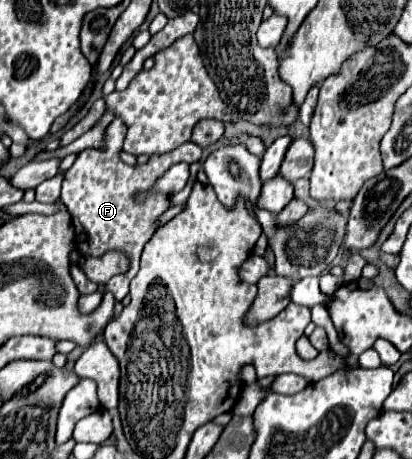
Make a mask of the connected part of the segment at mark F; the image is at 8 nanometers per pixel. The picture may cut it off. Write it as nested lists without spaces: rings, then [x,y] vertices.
[[[115,118],[107,126],[105,146],[87,148],[87,150],[79,152],[75,164],[65,174],[63,190],[61,190],[61,200],[67,204],[67,208],[73,216],[77,252],[83,258],[85,256],[101,258],[109,250],[119,250],[131,260],[131,268],[127,272],[117,274],[107,282],[107,290],[113,292],[117,302],[129,294],[129,282],[139,270],[141,250],[155,232],[153,222],[169,206],[169,200],[163,194],[151,192],[143,204],[135,202],[133,194],[137,190],[149,190],[151,184],[155,182],[155,178],[161,176],[171,164],[175,164],[175,162],[191,164],[195,160],[201,160],[201,156],[203,156],[203,148],[199,148],[193,140],[189,140],[187,144],[181,144],[179,148],[175,148],[175,152],[169,152],[163,156],[149,156],[145,166],[127,166],[120,158],[126,131],[127,127],[124,122]]]

